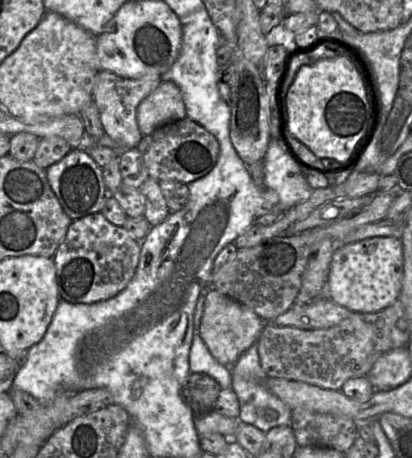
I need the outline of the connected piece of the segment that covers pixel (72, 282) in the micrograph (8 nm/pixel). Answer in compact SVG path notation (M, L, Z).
M101 213L73 221L53 258L60 300L73 304L92 304L116 296L126 288L135 275L140 254L141 241L135 240L123 227L110 223Z

